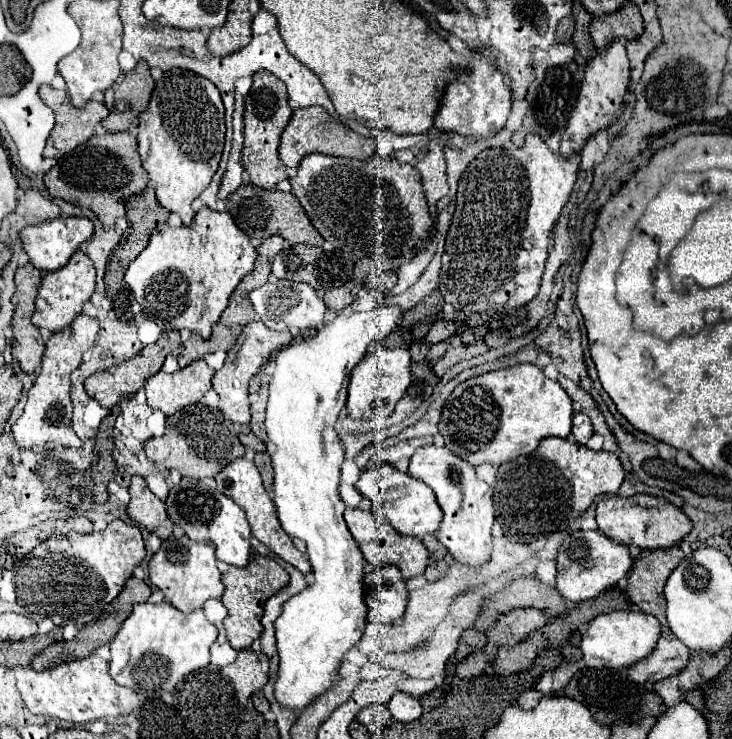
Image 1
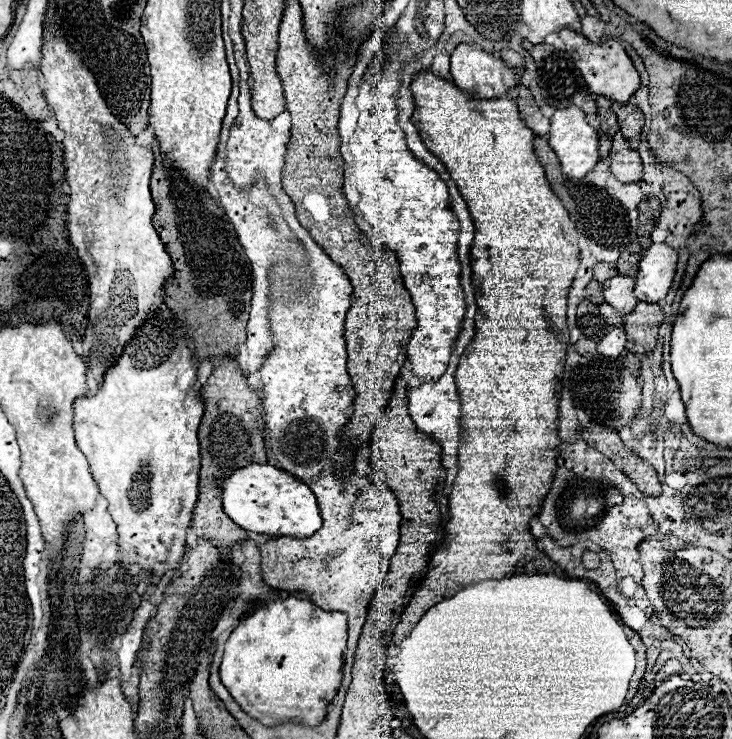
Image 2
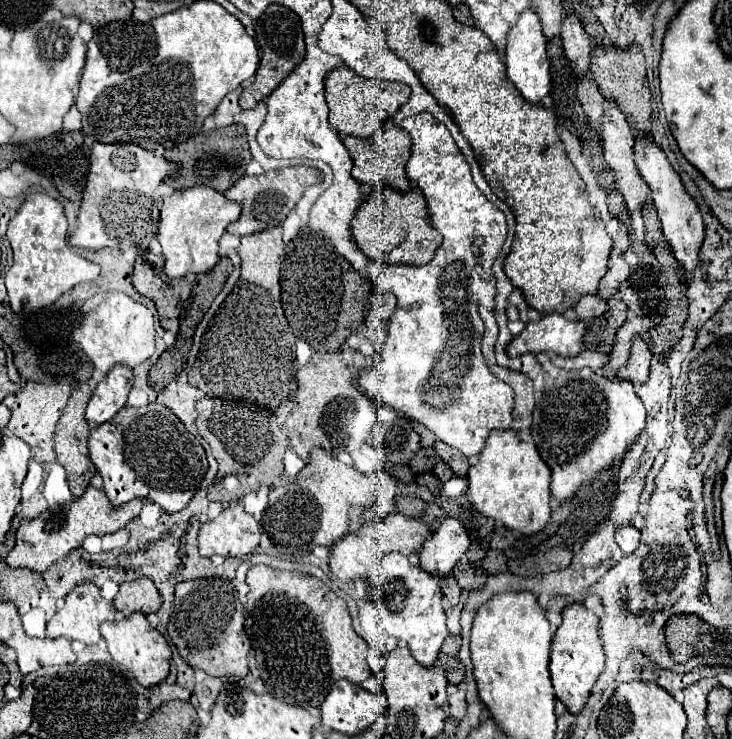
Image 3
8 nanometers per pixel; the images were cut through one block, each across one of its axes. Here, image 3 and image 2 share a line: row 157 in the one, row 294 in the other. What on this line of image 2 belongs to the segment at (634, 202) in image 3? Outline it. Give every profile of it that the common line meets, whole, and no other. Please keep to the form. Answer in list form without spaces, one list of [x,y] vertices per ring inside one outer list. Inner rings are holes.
[[[614,276],[604,282],[604,300],[620,314],[628,314],[638,304],[638,298],[632,294],[632,290],[634,290],[632,276]]]

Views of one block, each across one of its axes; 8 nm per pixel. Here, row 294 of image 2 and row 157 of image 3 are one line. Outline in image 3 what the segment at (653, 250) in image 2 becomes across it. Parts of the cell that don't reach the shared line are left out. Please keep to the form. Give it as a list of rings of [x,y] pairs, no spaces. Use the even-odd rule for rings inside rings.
[[[642,136],[636,138],[634,156],[636,156],[636,166],[640,170],[642,180],[652,190],[652,200],[658,210],[658,218],[662,222],[662,232],[664,232],[666,242],[672,248],[674,258],[682,264],[686,272],[694,272],[698,266],[698,252],[704,240],[704,220],[696,202],[690,198],[690,194],[680,182],[680,176],[674,172],[674,168],[666,160],[666,154],[662,152],[662,148],[656,146],[654,140],[646,140]]]

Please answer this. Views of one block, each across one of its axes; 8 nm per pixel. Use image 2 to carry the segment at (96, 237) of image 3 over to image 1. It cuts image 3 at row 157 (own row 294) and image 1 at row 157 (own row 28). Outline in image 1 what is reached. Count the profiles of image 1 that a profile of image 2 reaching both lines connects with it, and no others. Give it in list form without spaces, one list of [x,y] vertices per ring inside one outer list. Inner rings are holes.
[[[42,86],[40,88],[40,98],[44,100],[46,106],[50,106],[56,114],[56,126],[48,138],[48,146],[44,148],[44,158],[60,158],[68,152],[72,152],[76,146],[88,142],[88,138],[94,134],[94,128],[98,122],[102,122],[110,112],[108,108],[102,104],[102,102],[96,102],[96,100],[90,100],[86,106],[82,108],[74,108],[70,104],[70,98],[66,94],[66,90],[54,90],[50,86]]]

